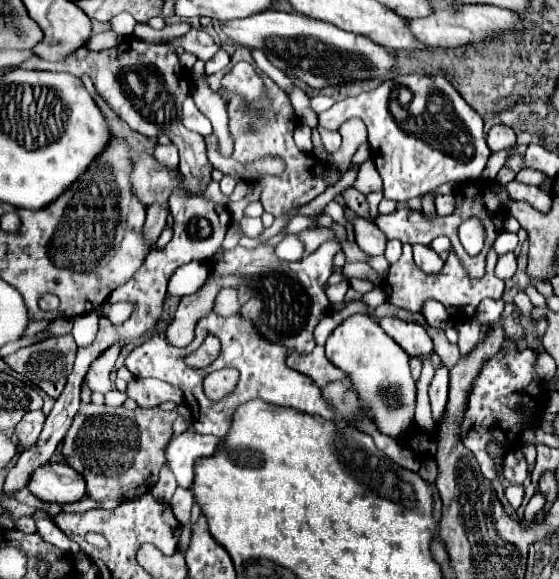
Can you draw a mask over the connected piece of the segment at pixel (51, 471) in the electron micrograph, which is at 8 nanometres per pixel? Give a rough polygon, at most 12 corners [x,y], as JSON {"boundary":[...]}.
{"boundary":[[46,463],[28,489],[46,503],[78,503],[86,483],[68,463]]}

